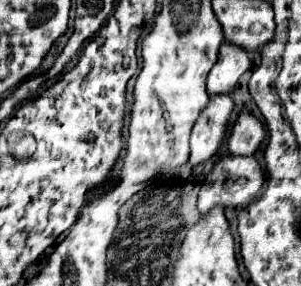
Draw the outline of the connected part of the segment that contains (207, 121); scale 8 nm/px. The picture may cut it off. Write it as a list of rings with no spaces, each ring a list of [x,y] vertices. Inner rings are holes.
[[[226,95],[210,97],[210,103],[200,113],[192,129],[190,161],[188,161],[192,167],[208,161],[220,149],[232,111],[234,111],[234,103],[230,97]]]

